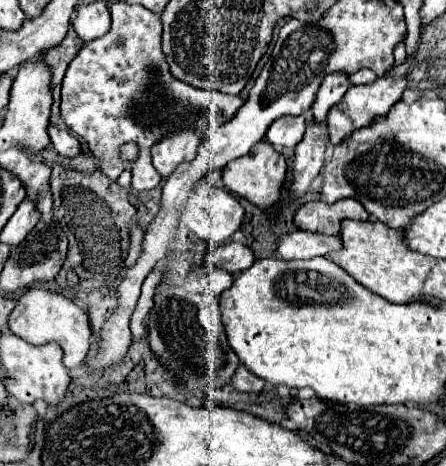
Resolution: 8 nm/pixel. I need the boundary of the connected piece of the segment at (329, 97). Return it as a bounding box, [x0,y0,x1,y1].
[310,73,350,123]

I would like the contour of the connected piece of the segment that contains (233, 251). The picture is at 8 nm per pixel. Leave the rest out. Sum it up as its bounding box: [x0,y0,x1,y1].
[206,241,254,275]

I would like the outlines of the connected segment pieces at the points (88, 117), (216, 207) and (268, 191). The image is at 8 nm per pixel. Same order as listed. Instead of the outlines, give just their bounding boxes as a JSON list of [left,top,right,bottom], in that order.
[[60,1,244,191],[182,185,244,243],[222,139,286,215]]

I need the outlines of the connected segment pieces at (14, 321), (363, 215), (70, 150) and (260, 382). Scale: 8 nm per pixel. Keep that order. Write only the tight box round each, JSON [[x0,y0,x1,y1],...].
[[8,289,90,369],[294,199,368,235],[48,127,82,157],[232,365,266,393]]

